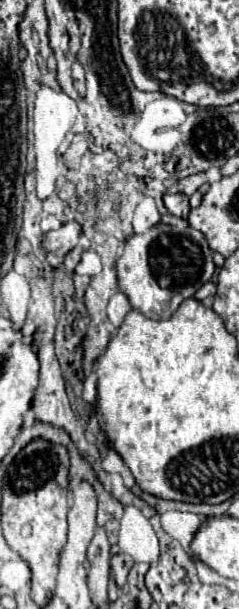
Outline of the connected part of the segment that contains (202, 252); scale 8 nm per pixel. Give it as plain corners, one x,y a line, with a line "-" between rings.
155,225
147,233
129,237
125,243
123,255
117,259
119,289
127,295
131,307
149,319
167,319
181,299
193,297
195,291
211,279
213,271
215,271
215,265
211,259
211,249
209,249
205,237
193,227
179,229
179,227
171,227
171,225

